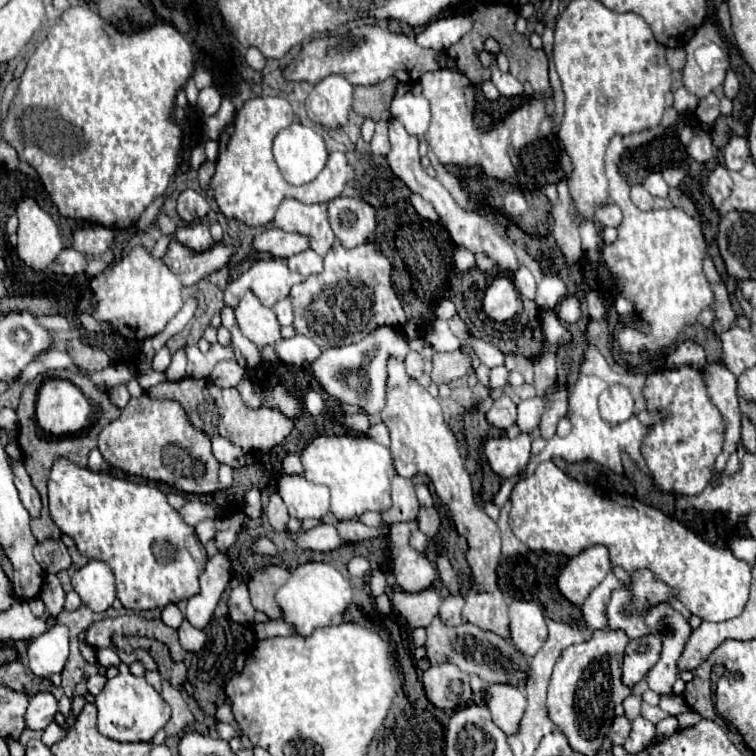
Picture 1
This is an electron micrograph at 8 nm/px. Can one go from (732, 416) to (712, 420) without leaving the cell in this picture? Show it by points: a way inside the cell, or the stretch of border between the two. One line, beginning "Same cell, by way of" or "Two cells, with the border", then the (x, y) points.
Two cells, with the border (702, 370), (711, 402), (721, 411), (726, 424), (724, 450), (715, 460), (710, 483)

